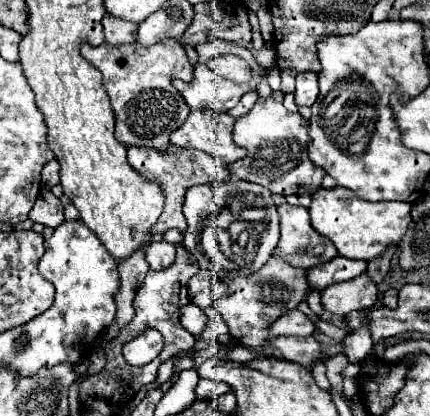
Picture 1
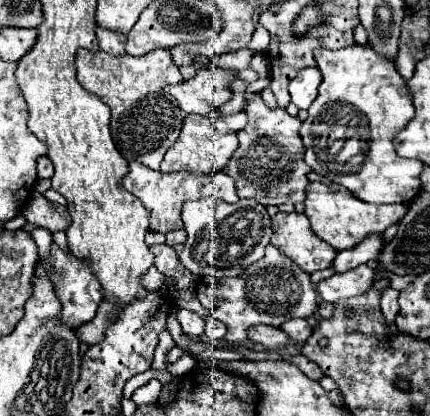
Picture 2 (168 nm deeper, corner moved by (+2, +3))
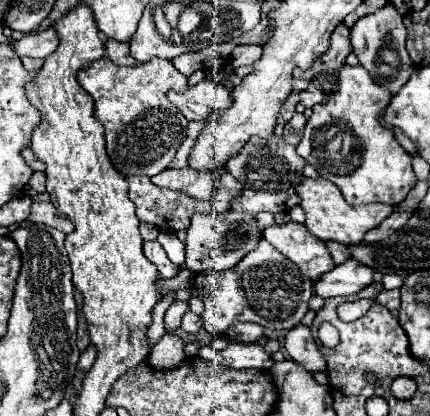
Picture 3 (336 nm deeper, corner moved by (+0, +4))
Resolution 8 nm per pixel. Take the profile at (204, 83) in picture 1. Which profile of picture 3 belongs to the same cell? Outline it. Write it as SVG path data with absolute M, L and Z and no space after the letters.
M202 80L184 92L168 92L168 100L188 118L204 120L216 110L228 110L232 106L232 96L226 86L212 80Z

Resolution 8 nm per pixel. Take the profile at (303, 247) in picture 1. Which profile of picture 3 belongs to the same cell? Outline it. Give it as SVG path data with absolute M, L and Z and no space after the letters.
M298 222L274 224L266 228L262 236L278 252L290 258L308 278L320 278L322 274L330 272L336 266L326 244L320 242L316 236L308 234L304 224Z

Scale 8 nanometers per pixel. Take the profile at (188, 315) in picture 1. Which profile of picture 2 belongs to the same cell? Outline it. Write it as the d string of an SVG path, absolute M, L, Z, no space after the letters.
M178 309L178 321L182 325L182 331L190 337L198 337L204 333L204 319L188 309Z

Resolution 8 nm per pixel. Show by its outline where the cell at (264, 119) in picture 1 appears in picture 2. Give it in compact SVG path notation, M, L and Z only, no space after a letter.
M260 95L250 101L246 113L248 125L238 133L240 145L224 169L226 175L236 179L238 197L254 199L264 207L282 205L286 201L304 201L304 189L308 185L306 175L310 173L310 167L304 163L304 145L298 135L302 121L288 115L284 109L270 111Z

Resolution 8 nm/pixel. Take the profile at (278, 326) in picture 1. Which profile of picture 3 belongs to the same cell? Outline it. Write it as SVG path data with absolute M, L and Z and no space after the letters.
M300 324L300 326L294 326L292 330L288 330L284 348L292 356L292 360L298 362L300 366L304 366L306 370L310 370L310 372L324 370L324 356L320 354L308 326Z

